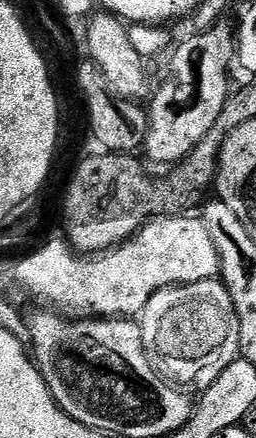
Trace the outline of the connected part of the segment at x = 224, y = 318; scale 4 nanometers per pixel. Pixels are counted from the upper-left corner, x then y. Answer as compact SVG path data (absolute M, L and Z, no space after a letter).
M206 278L157 292L145 304L139 331L145 352L156 370L164 379L183 388L194 382L217 381L220 372L240 357L237 312L233 296L229 296L221 280Z

